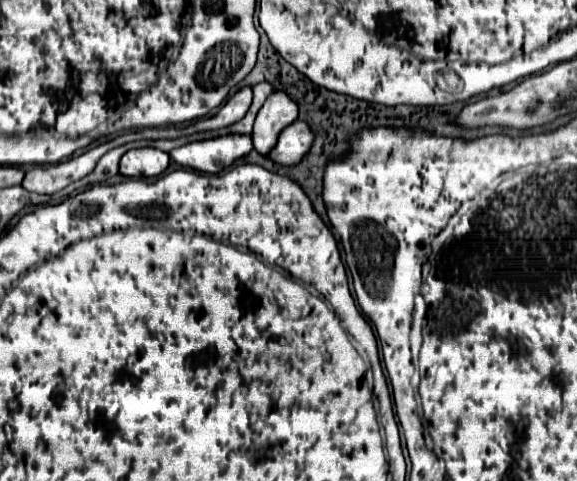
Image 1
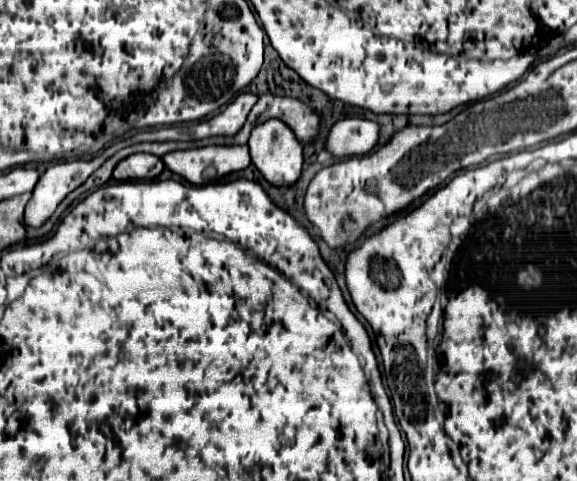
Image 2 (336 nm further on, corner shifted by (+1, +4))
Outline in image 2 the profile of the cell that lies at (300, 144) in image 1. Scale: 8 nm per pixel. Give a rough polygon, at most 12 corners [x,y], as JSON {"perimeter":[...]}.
{"perimeter":[[368,119],[336,121],[324,151],[334,157],[368,153],[378,125]]}

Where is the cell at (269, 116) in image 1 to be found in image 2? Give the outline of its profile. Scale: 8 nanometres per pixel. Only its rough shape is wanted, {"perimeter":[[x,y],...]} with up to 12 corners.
{"perimeter":[[280,119],[254,127],[252,163],[272,185],[302,171],[302,143]]}

